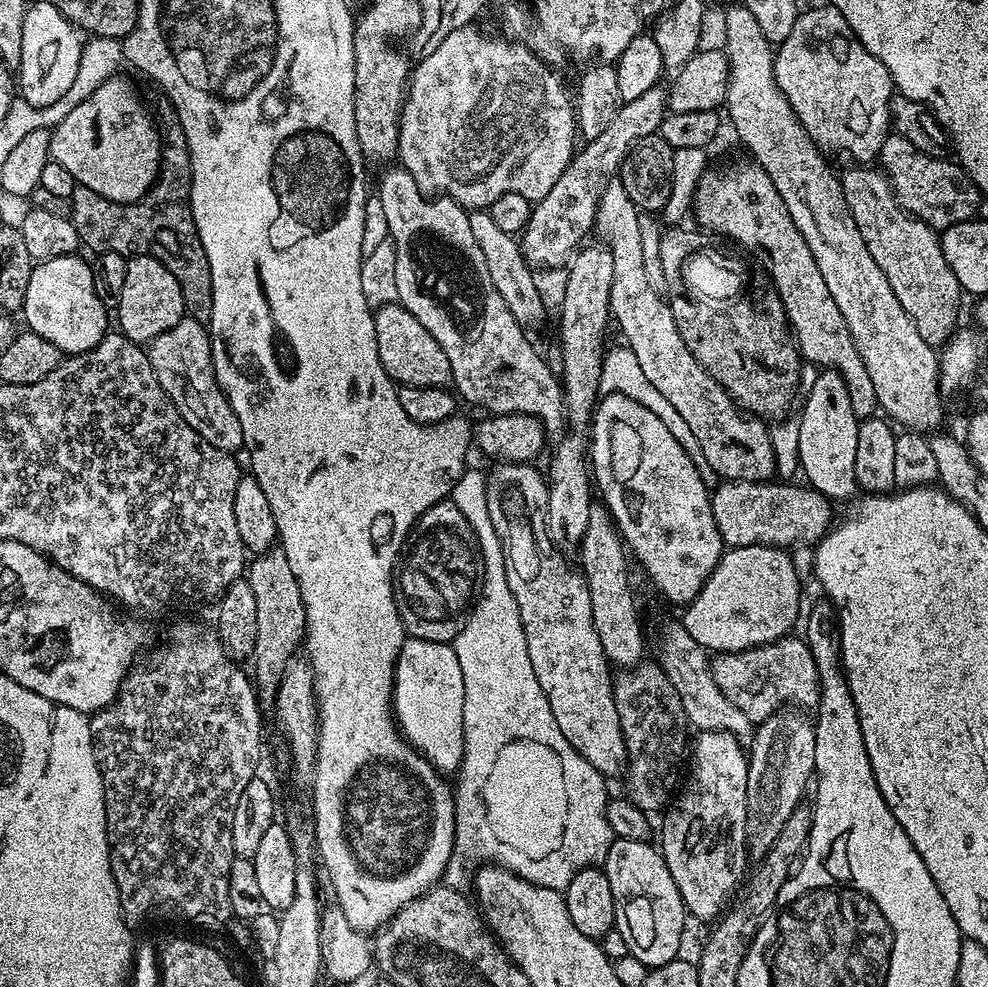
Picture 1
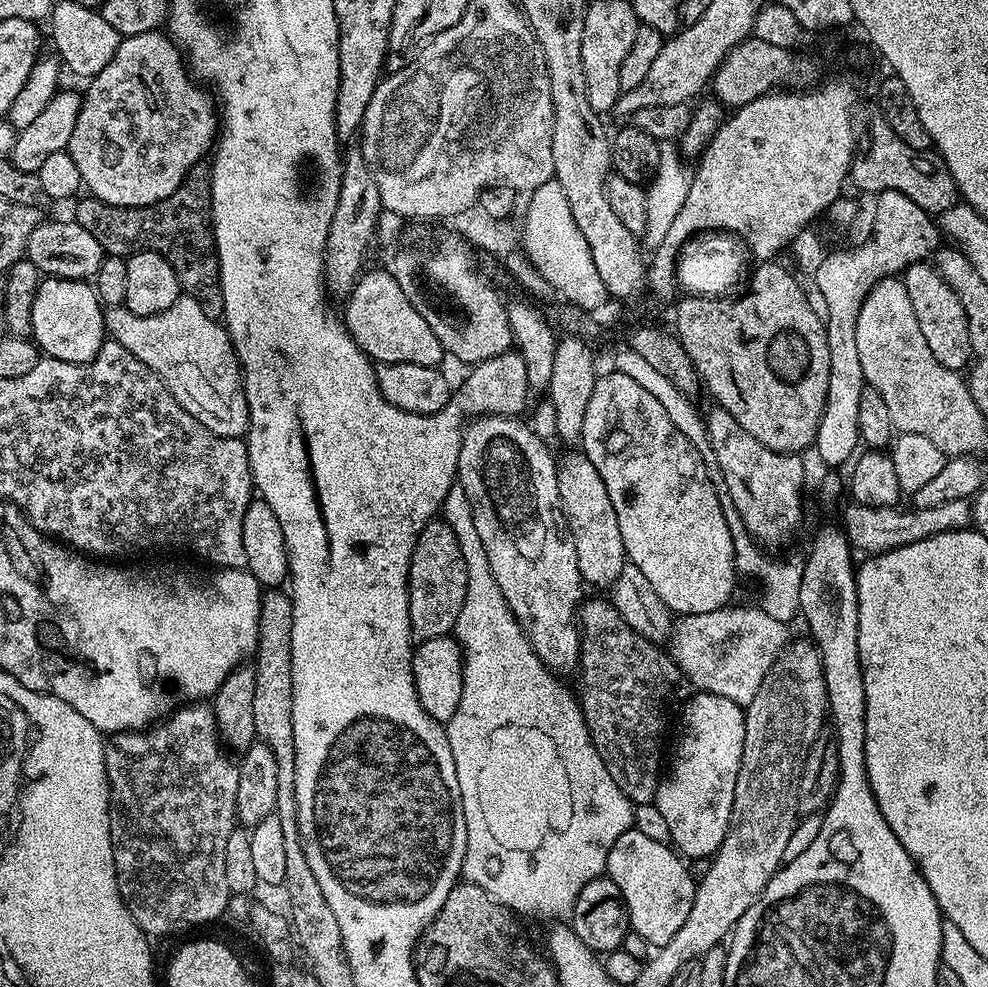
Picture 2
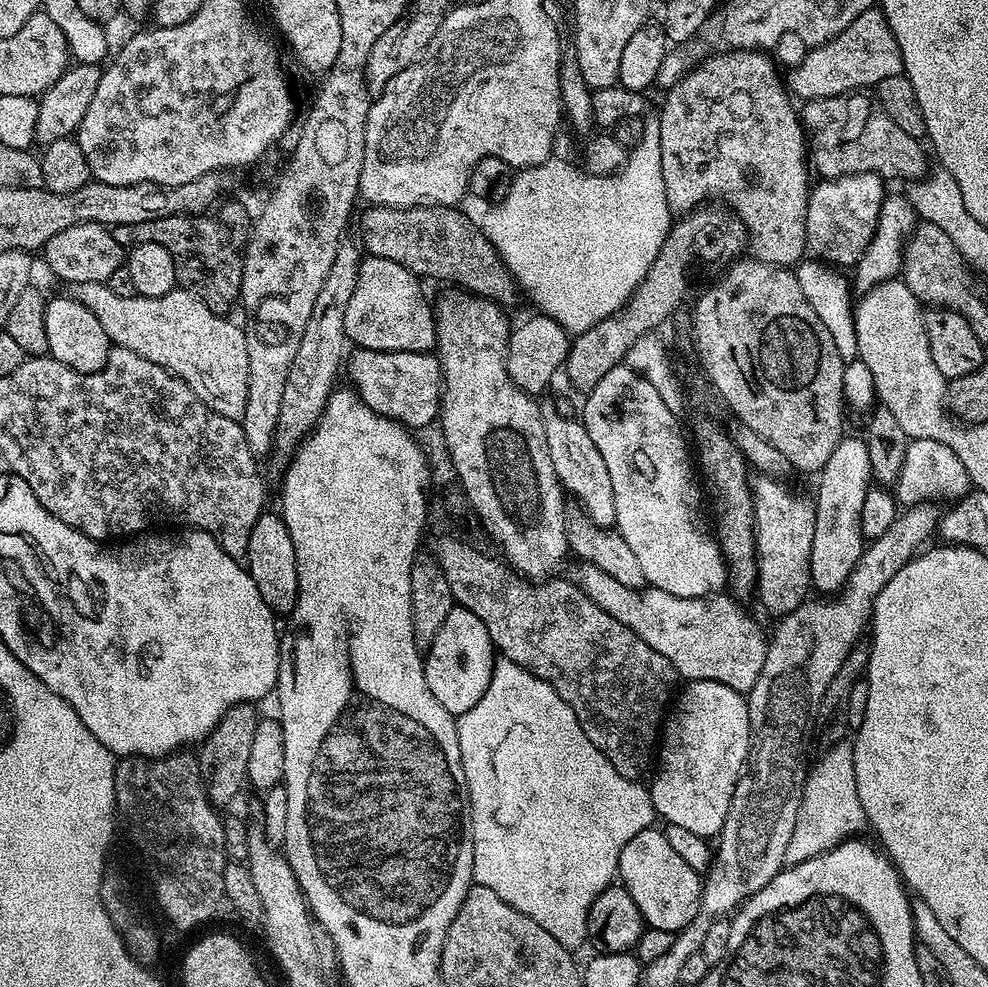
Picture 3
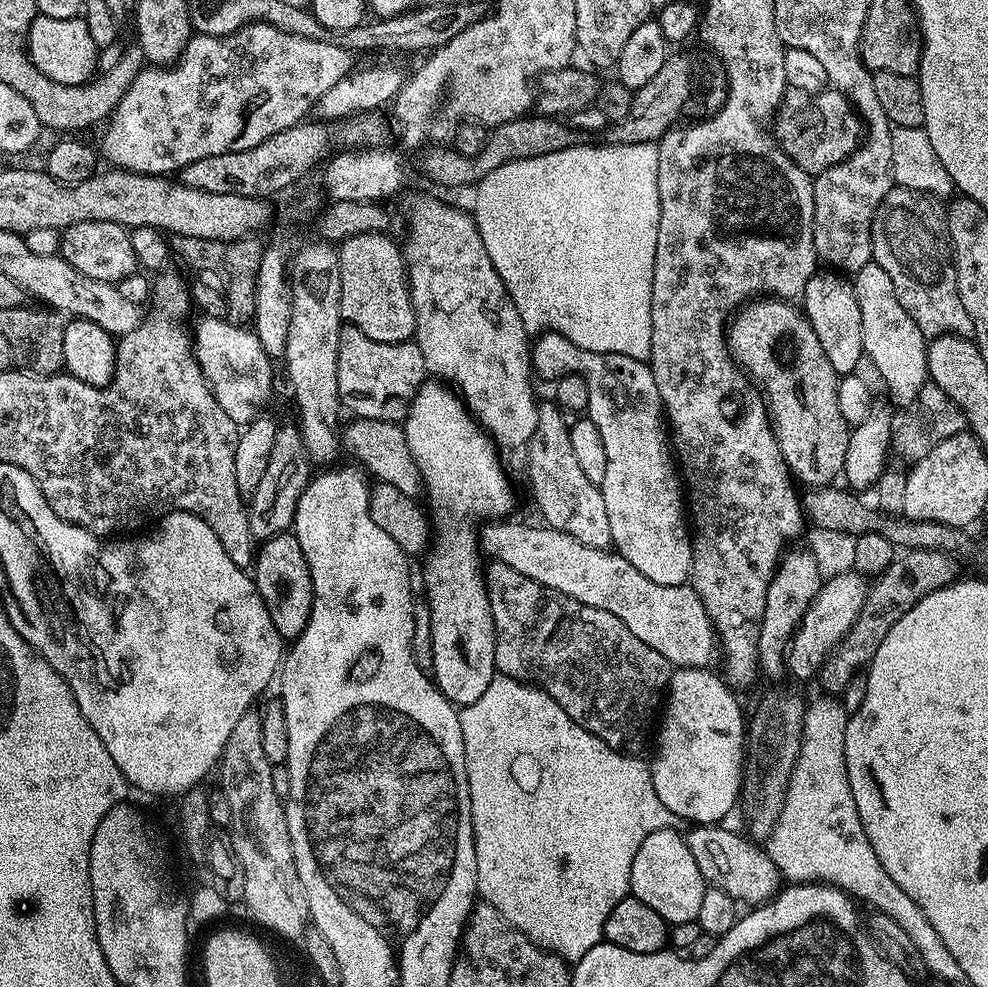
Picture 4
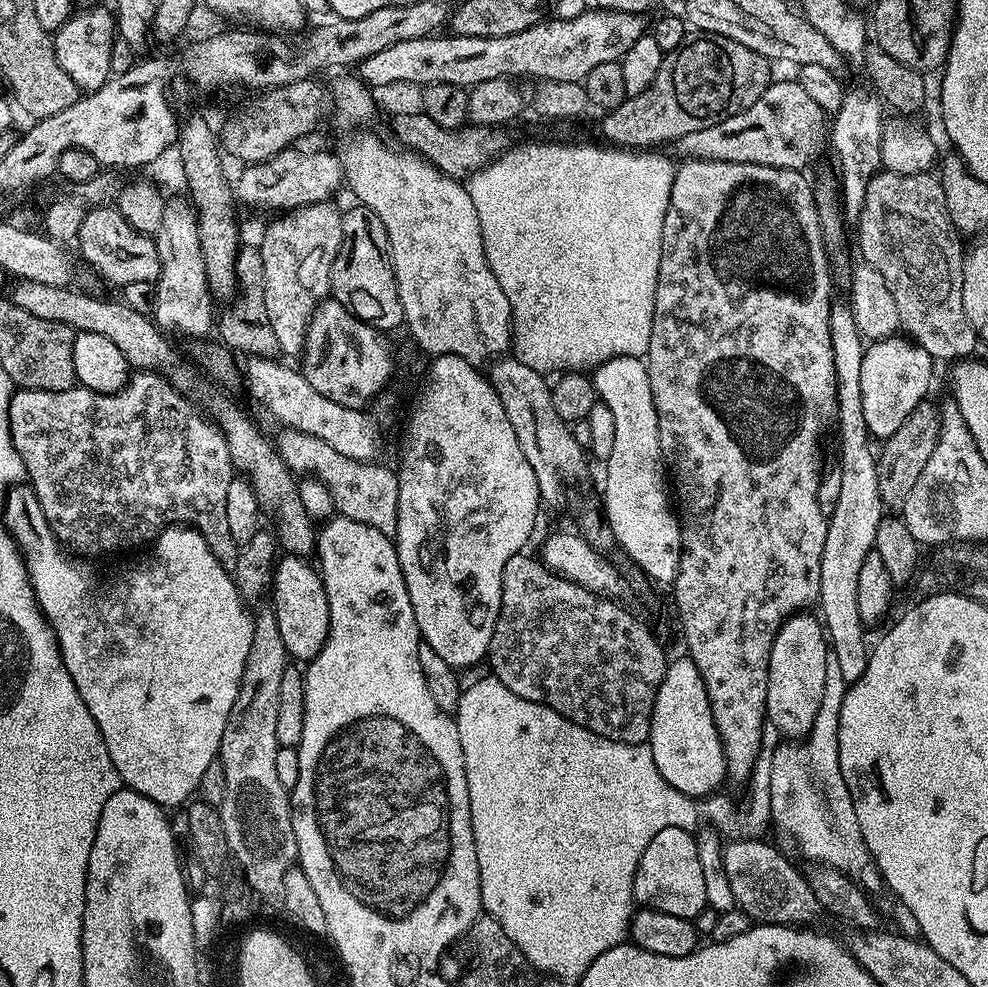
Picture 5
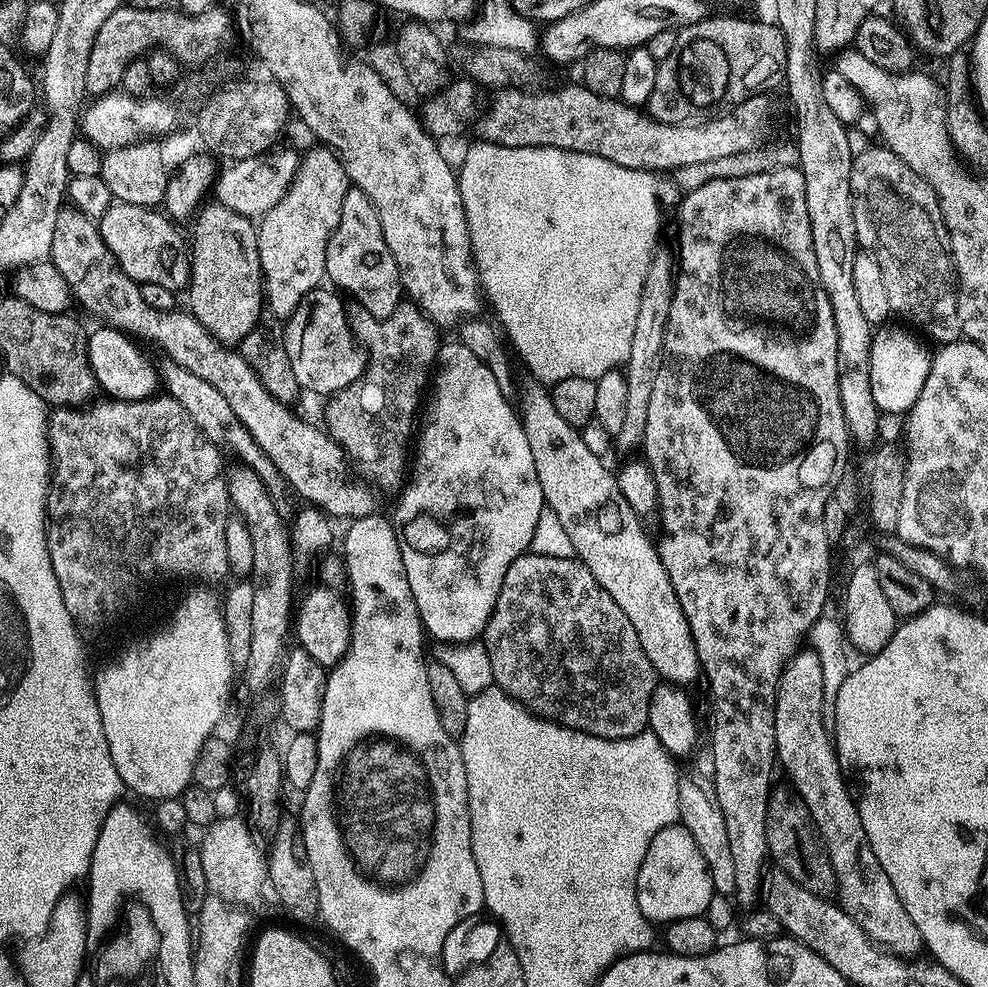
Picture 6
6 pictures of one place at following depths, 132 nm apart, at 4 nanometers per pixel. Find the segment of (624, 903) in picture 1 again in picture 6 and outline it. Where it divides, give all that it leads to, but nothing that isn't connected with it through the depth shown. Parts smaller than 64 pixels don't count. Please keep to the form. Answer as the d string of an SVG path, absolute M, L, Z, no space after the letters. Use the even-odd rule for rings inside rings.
M675 823L658 830L646 849L646 858L642 858L642 870L636 875L638 910L653 925L667 926L682 918L705 915L712 894L706 858L702 858L702 850L698 850L687 828Z

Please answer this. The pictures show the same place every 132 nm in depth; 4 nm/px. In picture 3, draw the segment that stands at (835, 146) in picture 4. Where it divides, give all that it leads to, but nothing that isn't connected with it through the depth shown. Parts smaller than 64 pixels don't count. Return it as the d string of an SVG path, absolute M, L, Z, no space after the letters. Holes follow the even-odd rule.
M857 90L855 92L843 92L843 94L840 96L822 96L822 97L819 97L815 100L807 101L807 103L805 103L803 105L803 107L804 107L804 112L803 112L803 108L802 108L802 123L806 129L807 139L810 141L810 164L811 164L811 167L813 169L815 169L815 171L817 168L817 170L821 172L819 175L821 177L823 177L823 179L837 180L837 178L839 178L840 176L853 176L854 174L862 174L863 172L873 172L874 174L878 174L879 176L883 176L885 181L888 181L888 182L892 182L892 180L904 180L903 182L911 182L913 180L921 179L921 177L923 177L925 175L925 173L927 173L929 171L929 168L930 168L930 165L928 165L929 153L926 151L926 148L925 148L926 153L924 153L924 148L922 145L920 145L921 141L919 139L917 139L917 137L911 136L910 134L906 134L906 130L901 130L899 126L894 126L894 122L890 122L890 118L882 110L882 106L880 105L879 100L876 99L875 95L869 94L867 91L864 91L864 90Z

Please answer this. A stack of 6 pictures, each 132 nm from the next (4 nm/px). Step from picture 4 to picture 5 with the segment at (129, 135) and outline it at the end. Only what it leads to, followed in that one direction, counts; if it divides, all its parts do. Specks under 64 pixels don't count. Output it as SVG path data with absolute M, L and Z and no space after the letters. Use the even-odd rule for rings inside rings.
M586 10L569 20L551 19L502 38L433 34L397 42L361 61L358 76L373 90L390 83L419 86L444 83L468 90L478 82L490 82L490 78L516 76L533 76L536 82L581 83L594 66L623 60L626 50L630 50L630 46L634 46L634 42L646 32L645 17L634 12Z

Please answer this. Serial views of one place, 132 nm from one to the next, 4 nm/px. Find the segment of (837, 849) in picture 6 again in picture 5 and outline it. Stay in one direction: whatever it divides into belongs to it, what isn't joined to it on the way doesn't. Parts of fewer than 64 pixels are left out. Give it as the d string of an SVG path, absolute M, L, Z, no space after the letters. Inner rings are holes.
M811 611L788 617L774 638L768 667L766 690L767 723L774 725L784 738L803 738L814 726L814 714L822 706L822 690L826 690L826 662L830 641L823 623Z

